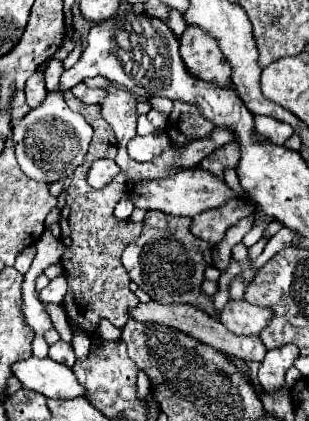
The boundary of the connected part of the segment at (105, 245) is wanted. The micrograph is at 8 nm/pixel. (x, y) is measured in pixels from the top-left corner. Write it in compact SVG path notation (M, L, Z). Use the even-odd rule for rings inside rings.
M66 91L66 103L72 111L82 113L82 117L92 125L94 135L92 135L90 149L88 149L84 163L76 167L72 175L72 181L68 187L68 199L62 209L62 219L60 219L60 229L62 229L60 239L66 243L62 267L68 279L68 293L64 297L64 307L68 311L80 311L84 315L84 319L68 319L70 329L86 333L92 345L100 347L102 345L102 337L98 331L100 319L108 319L114 327L122 329L126 321L130 319L130 309L134 309L140 303L138 297L128 289L130 279L120 263L120 255L126 249L126 245L142 233L142 229L126 229L128 223L116 221L112 215L114 205L122 199L124 193L128 193L130 187L132 188L132 183L125 176L117 176L100 191L88 185L87 174L91 164L100 157L112 159L116 155L116 143L114 143L116 139L114 139L114 133L110 131L110 125L100 115L100 105L84 105L82 101L74 99L70 91Z

